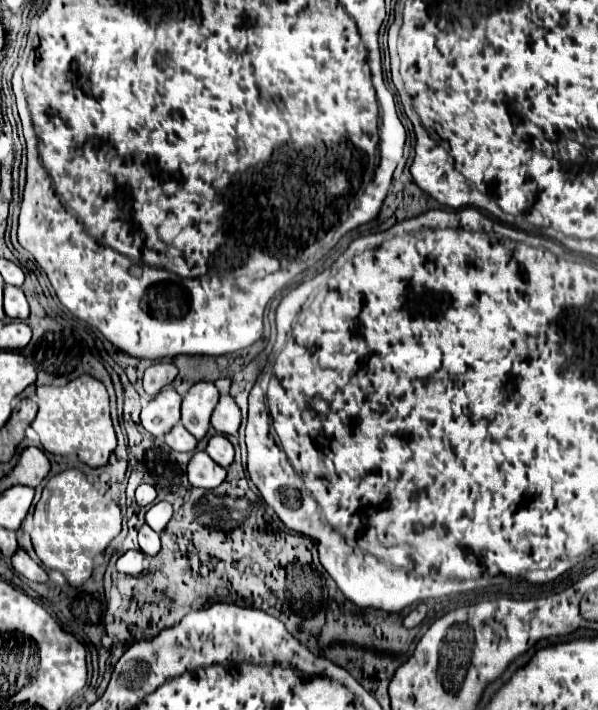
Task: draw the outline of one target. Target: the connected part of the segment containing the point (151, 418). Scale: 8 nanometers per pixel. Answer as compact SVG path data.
M162 389L144 409L142 425L154 437L164 437L174 425L180 423L180 401L182 397L174 389Z

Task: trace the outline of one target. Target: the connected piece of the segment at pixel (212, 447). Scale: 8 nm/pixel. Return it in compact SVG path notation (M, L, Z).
M214 435L210 437L208 441L208 447L206 447L206 453L222 467L228 467L232 461L234 461L234 447L232 443L224 437L224 435Z

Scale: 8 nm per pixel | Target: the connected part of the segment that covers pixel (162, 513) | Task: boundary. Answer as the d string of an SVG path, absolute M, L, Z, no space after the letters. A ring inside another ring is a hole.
M158 501L154 503L148 513L146 513L146 523L156 531L164 531L164 527L168 525L168 521L172 519L172 505L168 501Z

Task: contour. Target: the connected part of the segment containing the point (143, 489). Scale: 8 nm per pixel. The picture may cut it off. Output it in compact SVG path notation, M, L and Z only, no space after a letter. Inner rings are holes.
M140 485L138 489L136 489L136 503L138 505L142 505L142 507L146 507L146 505L150 505L152 501L156 499L156 489L152 487L152 485Z

